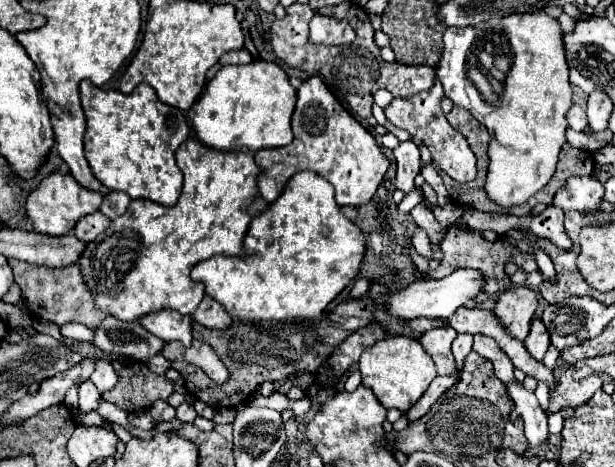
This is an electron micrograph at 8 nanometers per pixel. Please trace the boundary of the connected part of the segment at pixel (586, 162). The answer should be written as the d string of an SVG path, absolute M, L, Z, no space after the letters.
M563 144L555 174L553 174L551 182L539 194L535 194L535 200L549 206L553 202L555 192L565 184L567 178L571 178L571 176L587 176L593 170L595 170L595 162L593 162L591 152L587 152L587 150L581 152L581 150L571 148L569 144Z

